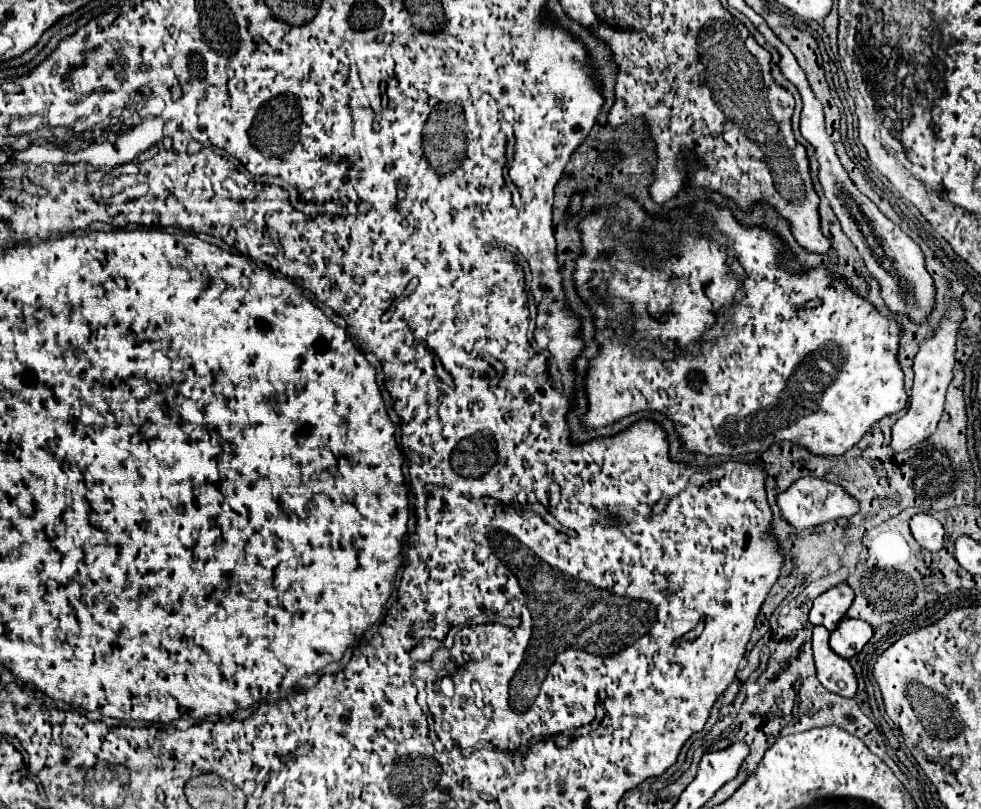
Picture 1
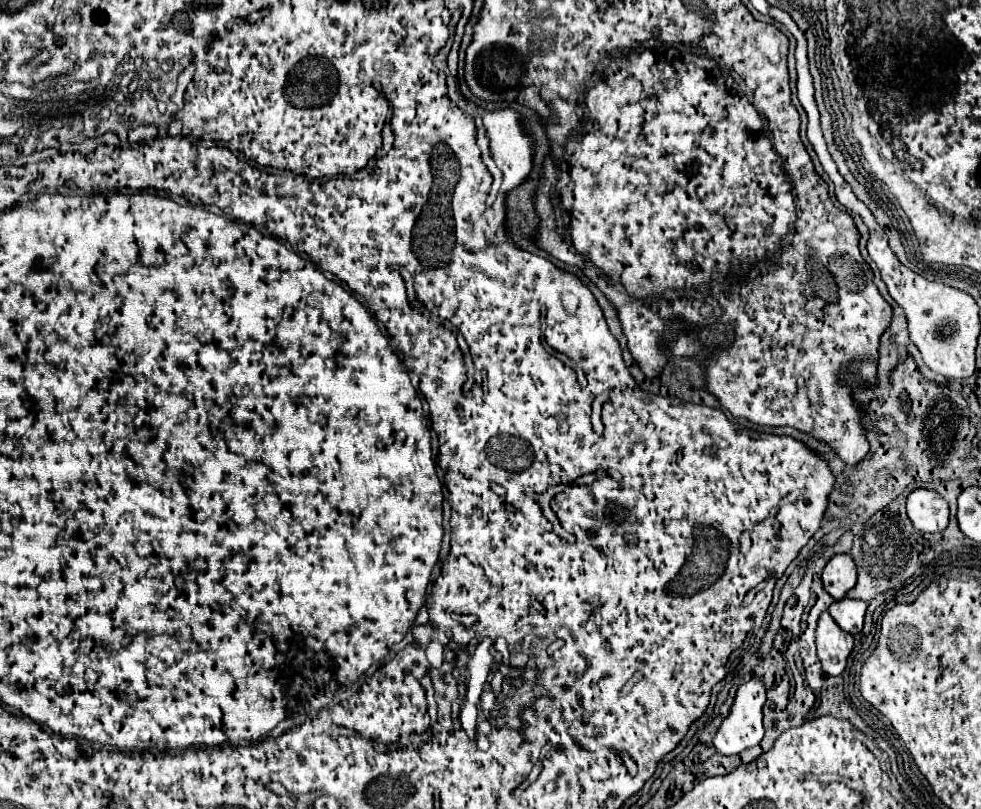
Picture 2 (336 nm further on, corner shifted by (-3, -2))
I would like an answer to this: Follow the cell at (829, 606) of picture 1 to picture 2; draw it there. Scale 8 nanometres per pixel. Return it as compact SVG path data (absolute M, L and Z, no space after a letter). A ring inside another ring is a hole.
M849 554L833 556L823 568L823 588L833 600L841 600L855 586L857 570Z

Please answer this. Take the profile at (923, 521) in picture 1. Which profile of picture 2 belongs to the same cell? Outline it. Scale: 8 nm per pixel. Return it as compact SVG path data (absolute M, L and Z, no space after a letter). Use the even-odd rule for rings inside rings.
M915 490L907 496L907 516L919 532L943 532L949 524L947 502L931 490Z

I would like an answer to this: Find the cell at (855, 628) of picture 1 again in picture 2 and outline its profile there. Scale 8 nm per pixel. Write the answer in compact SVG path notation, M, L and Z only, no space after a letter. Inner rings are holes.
M843 598L841 602L833 602L829 606L829 614L837 622L837 626L841 626L841 630L849 634L859 634L863 628L865 608L867 608L865 602Z

